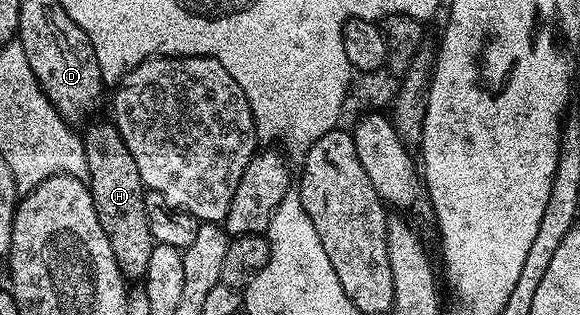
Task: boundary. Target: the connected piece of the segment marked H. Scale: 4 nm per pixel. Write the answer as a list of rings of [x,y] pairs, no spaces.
[[[92,123],[83,131],[83,138],[89,170],[87,182],[95,213],[99,217],[99,225],[103,225],[103,233],[107,233],[107,241],[111,241],[111,253],[115,253],[115,261],[121,274],[126,280],[141,281],[147,273],[147,261],[151,261],[151,249],[154,245],[147,221],[147,188],[139,177],[135,157],[131,157],[131,149],[127,149],[116,123]]]

